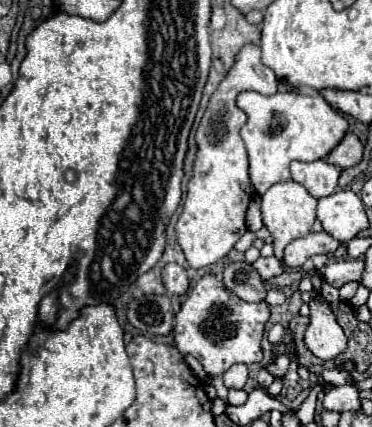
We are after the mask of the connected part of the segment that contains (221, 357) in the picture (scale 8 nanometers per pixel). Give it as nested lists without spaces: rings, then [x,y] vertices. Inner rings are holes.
[[[213,274],[203,276],[195,288],[189,292],[187,300],[181,304],[181,310],[175,316],[173,338],[181,354],[195,356],[207,374],[223,374],[237,362],[255,362],[261,360],[259,328],[265,328],[269,320],[269,306],[265,302],[249,304],[229,292],[221,280]]]

